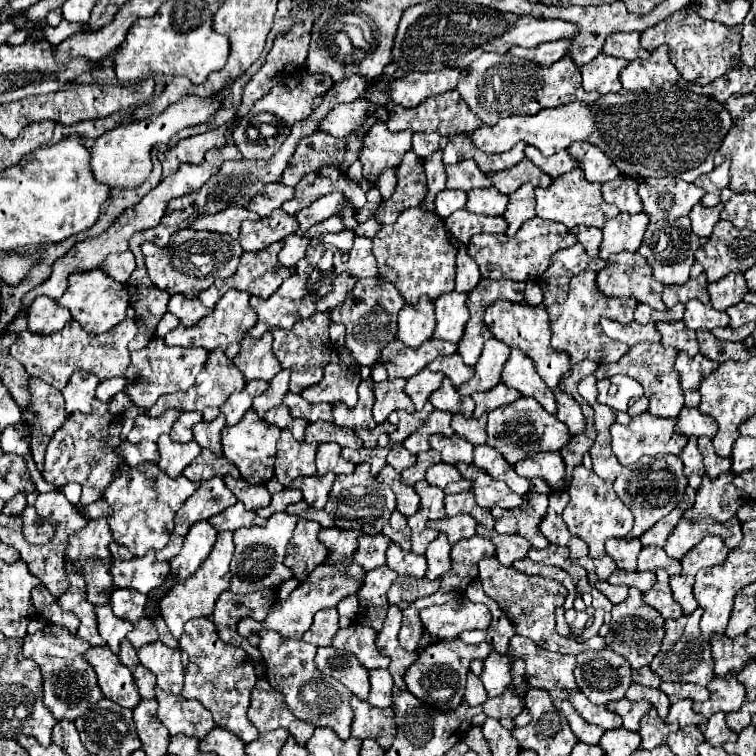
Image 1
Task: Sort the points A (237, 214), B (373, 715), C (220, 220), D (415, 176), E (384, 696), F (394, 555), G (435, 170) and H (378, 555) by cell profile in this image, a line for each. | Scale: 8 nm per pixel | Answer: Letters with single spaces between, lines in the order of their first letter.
A C
B
D
E
F
G
H

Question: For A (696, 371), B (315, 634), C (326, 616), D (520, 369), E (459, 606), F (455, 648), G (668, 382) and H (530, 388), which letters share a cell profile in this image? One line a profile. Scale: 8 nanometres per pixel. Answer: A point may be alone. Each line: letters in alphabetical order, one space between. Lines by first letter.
A
B C
D H
E
F
G

